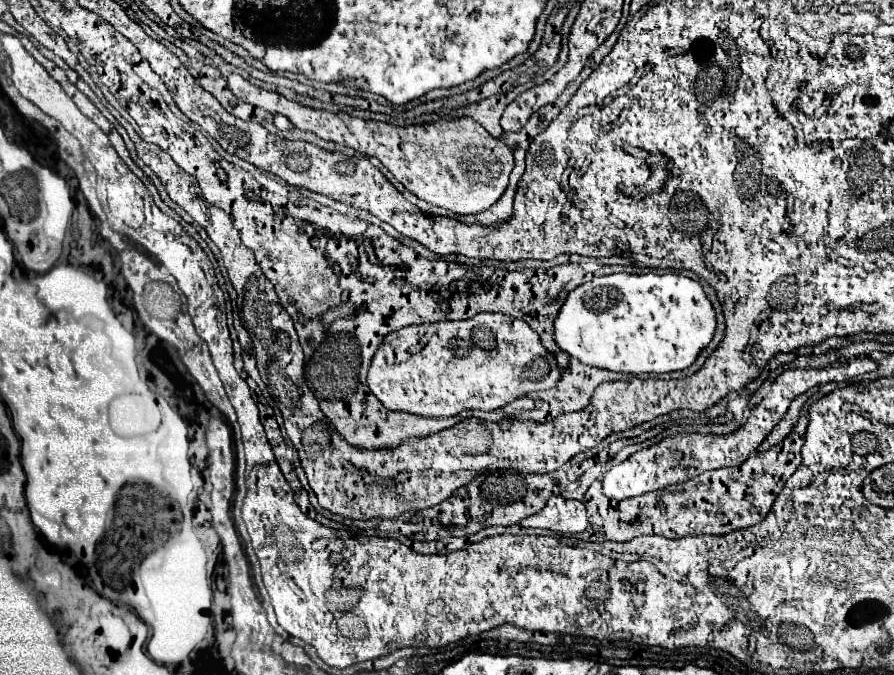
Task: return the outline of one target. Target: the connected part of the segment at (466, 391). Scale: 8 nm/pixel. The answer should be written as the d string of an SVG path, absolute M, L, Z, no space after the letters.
M484 312L467 320L413 324L390 333L388 337L384 337L382 345L378 347L372 359L368 371L368 387L390 411L406 411L422 417L452 417L464 409L494 411L530 391L552 389L560 375L562 369L558 367L554 353L550 353L540 343L538 333L532 331L532 327L526 321L500 313Z

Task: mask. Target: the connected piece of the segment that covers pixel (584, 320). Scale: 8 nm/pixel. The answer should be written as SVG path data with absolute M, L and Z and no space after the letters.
M614 273L606 277L596 277L570 291L554 323L554 339L558 347L564 349L570 357L576 357L586 365L604 367L616 373L650 375L688 369L714 337L716 311L702 285L686 275Z

